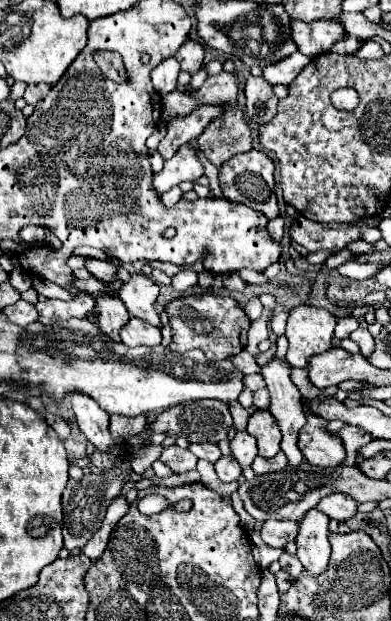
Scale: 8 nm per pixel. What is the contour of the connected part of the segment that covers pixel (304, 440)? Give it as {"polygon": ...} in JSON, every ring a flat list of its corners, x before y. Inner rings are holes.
{"polygon":[[305,413,307,423,299,431,297,447,301,449,303,457,311,465,323,465,323,467,337,467,345,459,345,447,343,439,337,433,331,433,323,429,323,417,317,413]]}

